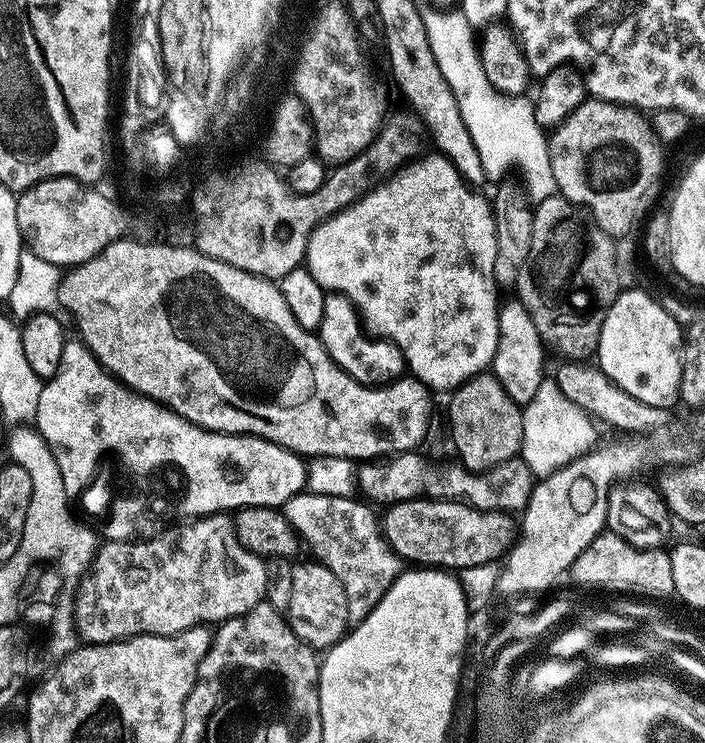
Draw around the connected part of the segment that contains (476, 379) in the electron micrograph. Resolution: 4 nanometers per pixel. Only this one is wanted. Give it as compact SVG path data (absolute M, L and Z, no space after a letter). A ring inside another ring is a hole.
M491 372L472 376L453 391L448 408L448 428L452 431L455 459L471 472L487 468L520 456L523 438L523 409L516 404Z

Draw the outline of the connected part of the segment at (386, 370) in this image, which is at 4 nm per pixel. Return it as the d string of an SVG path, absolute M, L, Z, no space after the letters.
M329 292L325 295L318 335L332 361L360 384L387 386L405 375L404 356L396 349L396 345L369 335L356 307L337 292Z

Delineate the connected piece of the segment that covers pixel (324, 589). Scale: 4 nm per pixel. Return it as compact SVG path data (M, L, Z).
M311 562L312 564L296 564L292 568L292 573L288 576L288 612L286 608L286 619L288 625L294 630L294 634L302 642L306 642L314 650L327 650L333 648L338 641L346 635L348 628L348 603L346 602L346 594L342 590L342 582L338 582L338 578L334 578L334 574L330 574L328 567L319 562Z

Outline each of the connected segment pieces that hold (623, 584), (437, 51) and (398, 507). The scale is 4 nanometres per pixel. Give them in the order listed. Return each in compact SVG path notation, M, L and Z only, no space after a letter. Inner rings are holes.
M605 530L595 536L582 554L575 559L570 576L580 584L600 586L618 592L638 592L648 598L662 598L674 594L674 574L668 552L662 548L636 548L620 535Z
M459 10L452 12L428 12L424 15L424 25L427 37L430 40L430 48L434 53L438 68L442 71L451 93L457 99L458 108L461 111L462 122L470 132L470 138L477 147L478 156L482 161L484 173L487 177L496 178L502 176L514 168L520 171L523 187L529 201L539 202L550 198L556 192L554 182L554 170L550 170L550 154L548 153L548 136L545 129L540 127L536 120L536 105L527 95L510 96L497 91L496 87L486 76L486 70L482 67L479 45L474 29L466 21Z
M435 498L399 500L397 504L387 505L383 512L383 534L401 561L408 563L409 560L409 565L431 566L437 570L457 570L456 568L480 570L491 560L499 560L508 554L509 548L500 544L500 512L472 508L459 500L438 500Z

